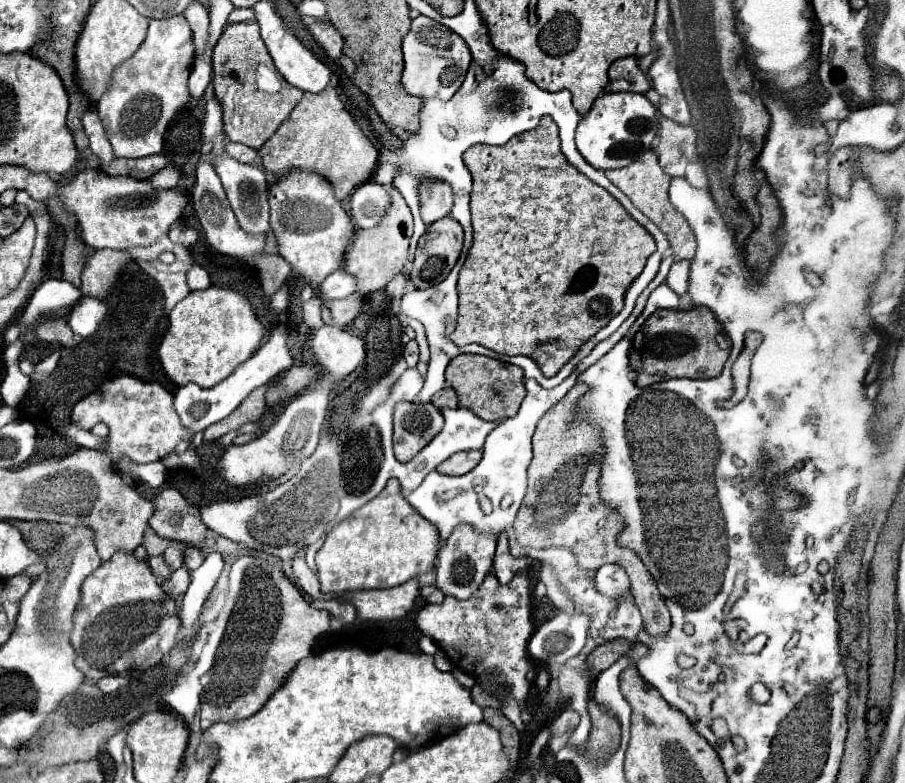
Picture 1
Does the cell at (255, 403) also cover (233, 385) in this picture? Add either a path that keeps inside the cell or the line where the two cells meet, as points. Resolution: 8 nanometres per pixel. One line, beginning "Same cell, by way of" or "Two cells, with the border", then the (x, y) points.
Two cells, with the border (202, 432), (205, 432), (207, 427), (228, 417), (249, 396), (251, 391), (262, 386), (268, 386)

